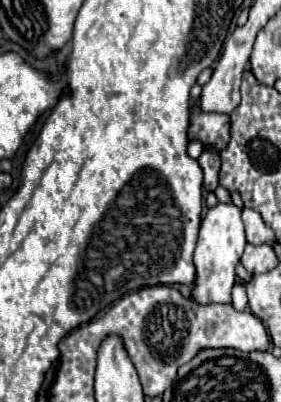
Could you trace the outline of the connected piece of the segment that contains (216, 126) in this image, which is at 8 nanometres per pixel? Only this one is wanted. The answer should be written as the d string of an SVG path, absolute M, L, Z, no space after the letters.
M195 100L191 106L187 136L189 140L199 140L203 144L203 150L221 152L229 144L229 138L231 138L229 114L203 112L199 100Z

